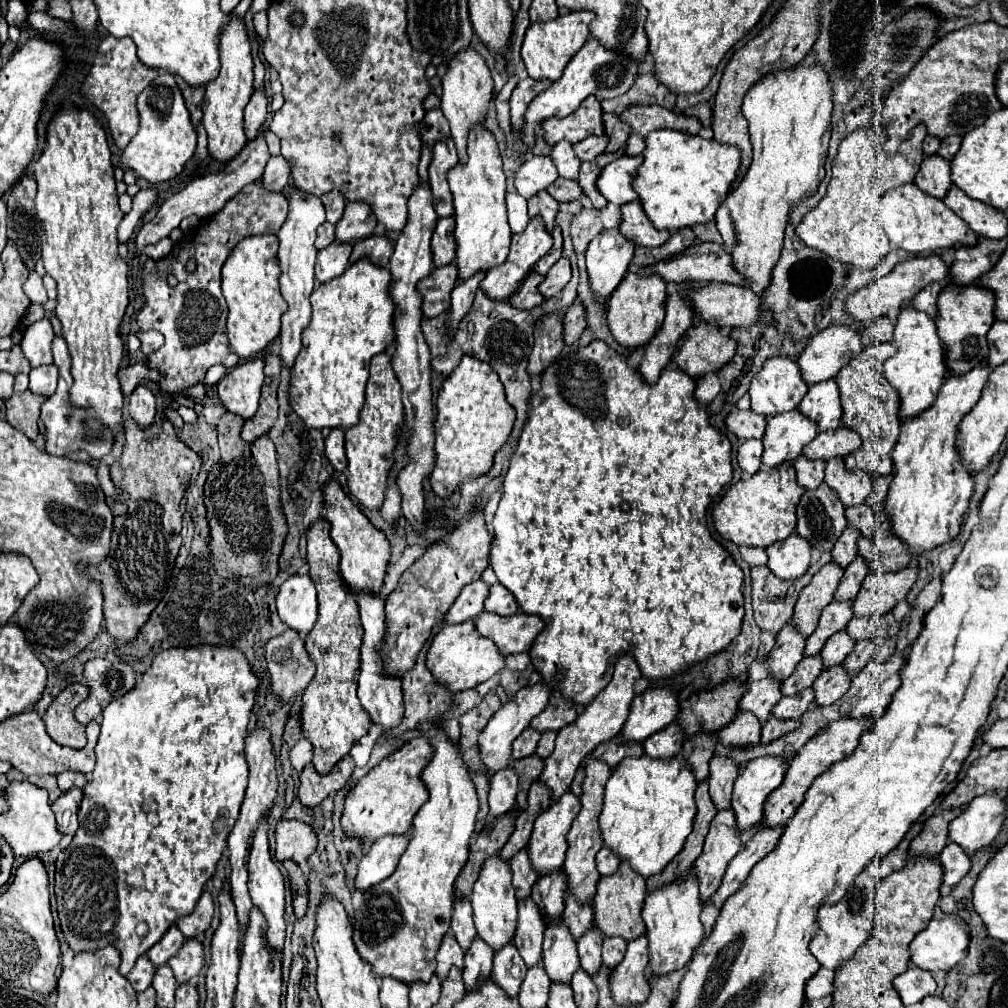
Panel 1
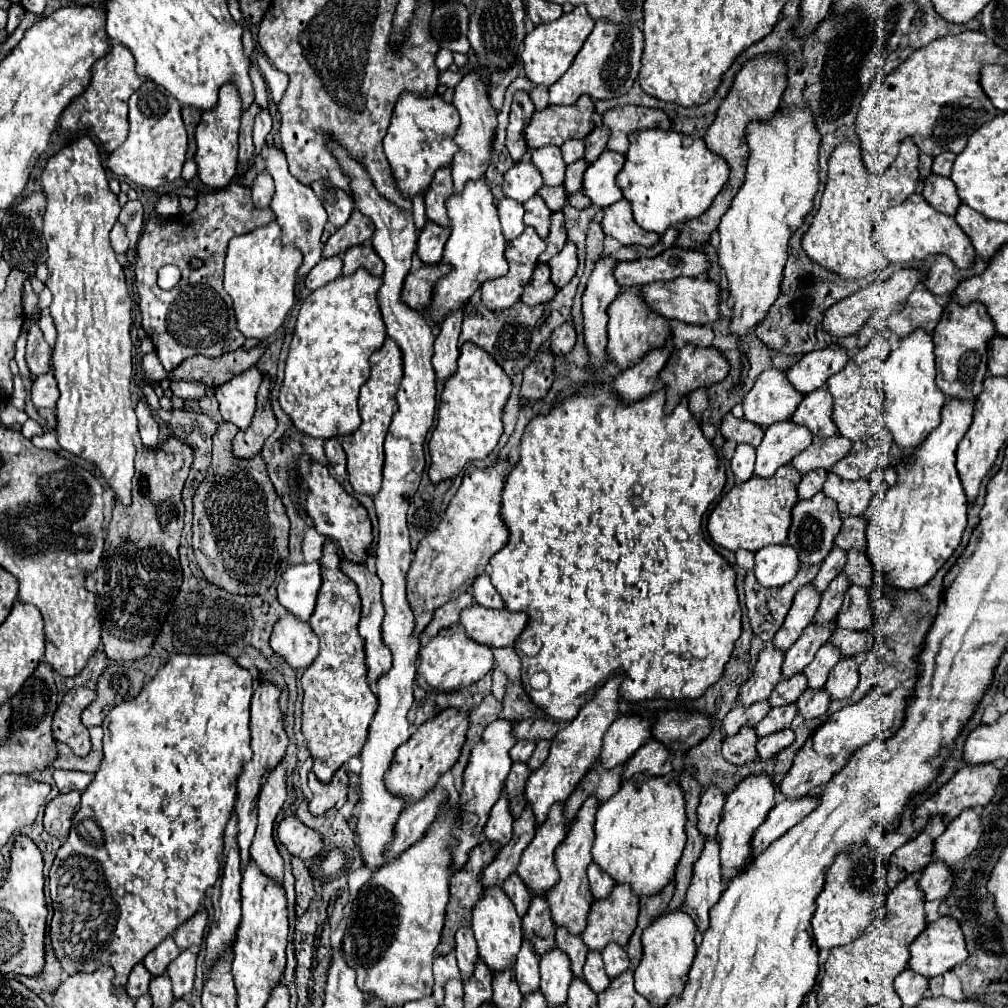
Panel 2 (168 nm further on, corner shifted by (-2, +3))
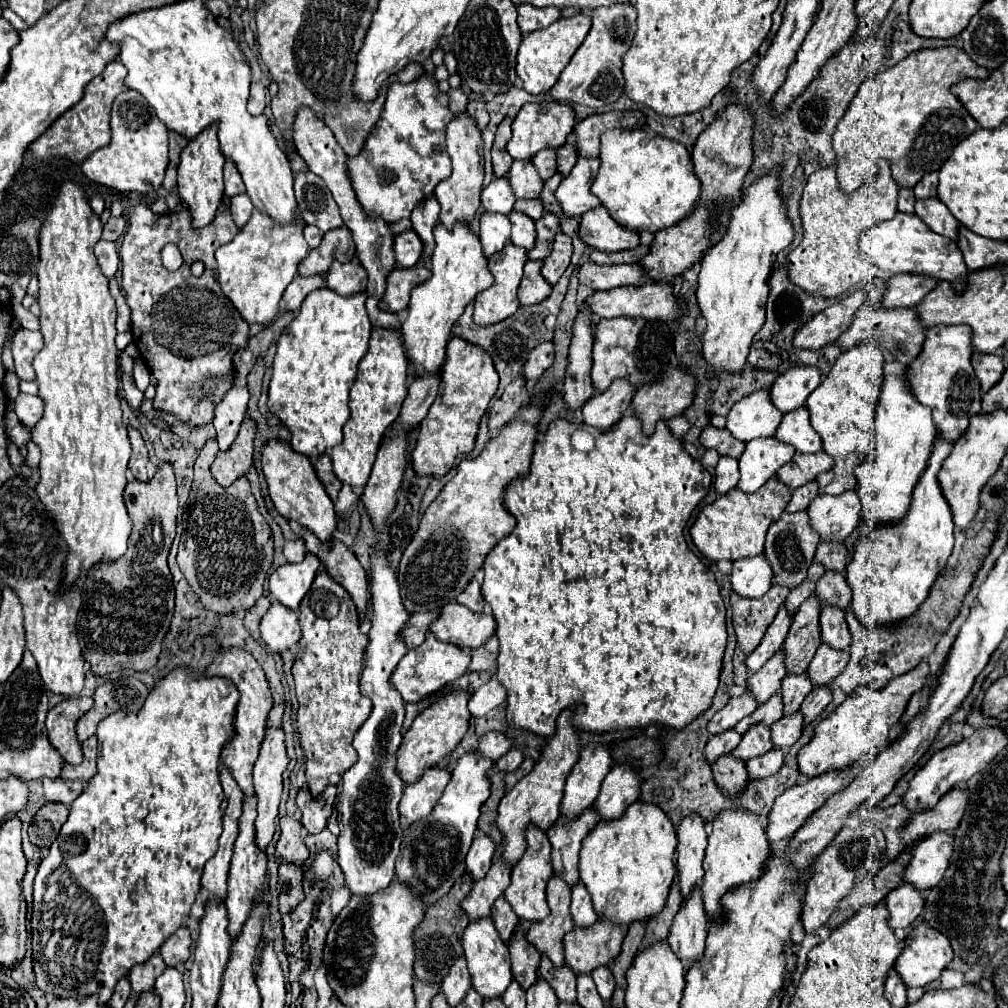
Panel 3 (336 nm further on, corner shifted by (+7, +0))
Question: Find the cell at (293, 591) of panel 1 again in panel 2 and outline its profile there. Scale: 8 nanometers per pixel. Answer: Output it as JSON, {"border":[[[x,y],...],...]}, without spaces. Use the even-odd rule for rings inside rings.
{"border":[[[320,564],[290,566],[278,584],[278,602],[294,616],[308,620],[312,616],[320,588]]]}

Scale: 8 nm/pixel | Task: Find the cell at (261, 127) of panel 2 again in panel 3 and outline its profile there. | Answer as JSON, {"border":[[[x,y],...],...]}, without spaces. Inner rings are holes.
{"border":[[[253,83],[251,85],[251,95],[249,95],[249,103],[247,109],[251,115],[261,115],[265,109],[265,87],[261,83]]]}

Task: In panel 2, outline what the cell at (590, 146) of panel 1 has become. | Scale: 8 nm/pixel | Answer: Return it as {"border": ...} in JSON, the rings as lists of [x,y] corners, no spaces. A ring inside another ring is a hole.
{"border":[[[568,140],[560,146],[562,158],[566,164],[572,164],[584,156],[584,142],[582,140]]]}

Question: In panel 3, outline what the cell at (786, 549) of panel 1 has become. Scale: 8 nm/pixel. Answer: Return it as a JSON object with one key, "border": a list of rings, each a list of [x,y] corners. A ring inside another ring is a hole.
{"border":[[[765,555],[743,557],[733,563],[731,587],[737,595],[757,599],[763,597],[773,583],[773,569]]]}

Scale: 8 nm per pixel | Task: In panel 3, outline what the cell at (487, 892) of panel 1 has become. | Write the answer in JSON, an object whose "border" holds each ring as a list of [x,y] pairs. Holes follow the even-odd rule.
{"border":[[[481,917],[481,919],[467,925],[467,929],[463,931],[463,949],[465,949],[467,967],[469,967],[469,973],[471,973],[471,983],[479,991],[479,995],[485,997],[485,999],[503,995],[503,991],[507,989],[507,985],[513,979],[511,959],[509,959],[507,945],[499,937],[499,931],[497,931],[491,917]]]}

